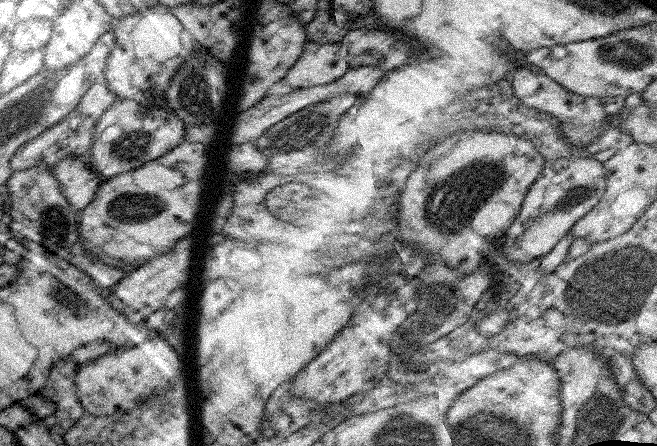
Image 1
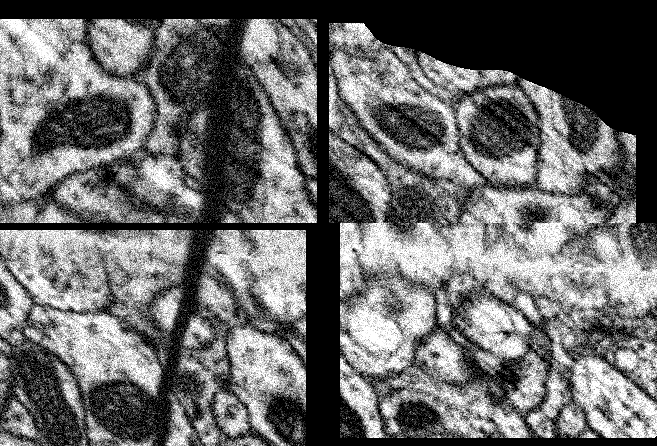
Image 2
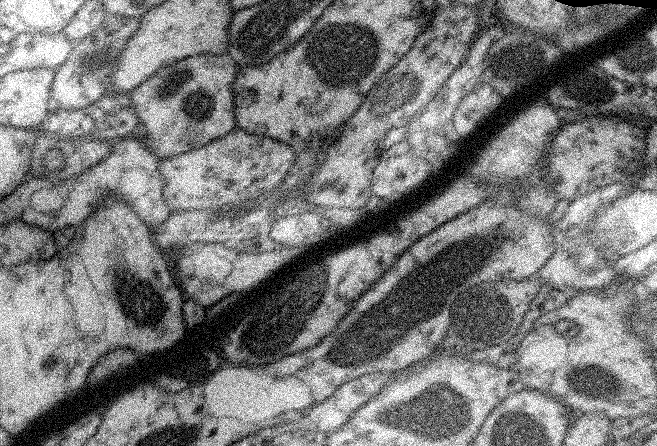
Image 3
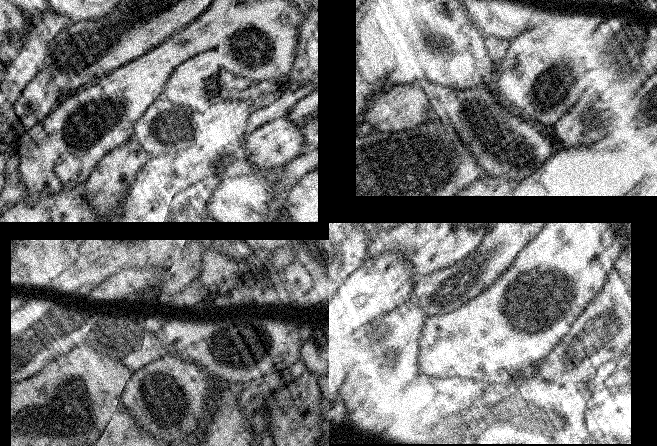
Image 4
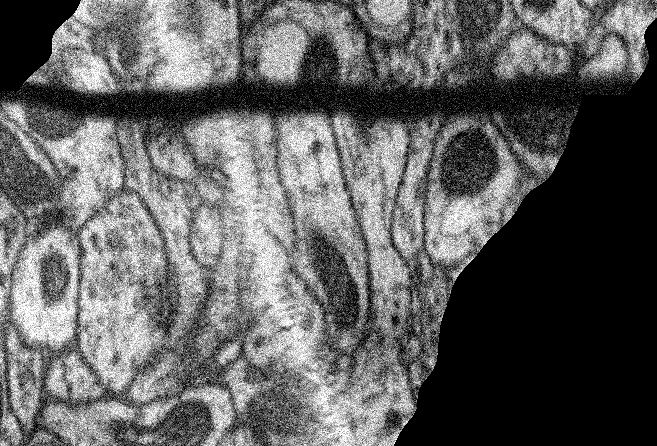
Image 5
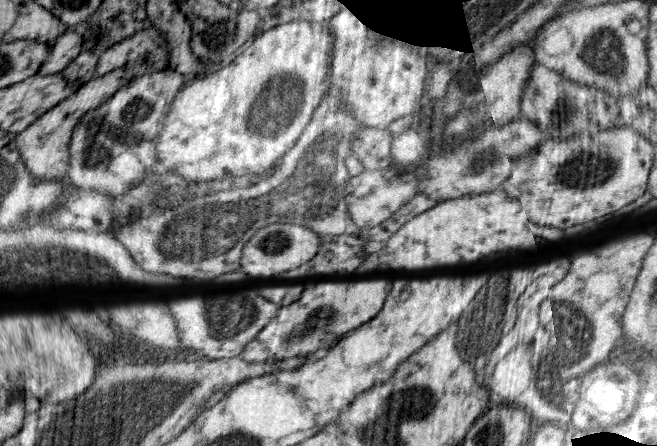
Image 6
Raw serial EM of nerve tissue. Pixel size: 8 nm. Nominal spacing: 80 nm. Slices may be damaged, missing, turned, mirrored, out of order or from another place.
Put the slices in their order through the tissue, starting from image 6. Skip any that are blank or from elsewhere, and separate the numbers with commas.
6, 4, 3, 2, 5, 1

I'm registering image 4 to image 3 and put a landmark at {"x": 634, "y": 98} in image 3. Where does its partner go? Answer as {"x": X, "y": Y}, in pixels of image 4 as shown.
{"x": 238, "y": 96}

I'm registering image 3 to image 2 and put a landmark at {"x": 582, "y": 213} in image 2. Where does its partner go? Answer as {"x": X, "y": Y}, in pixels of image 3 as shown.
{"x": 636, "y": 403}

